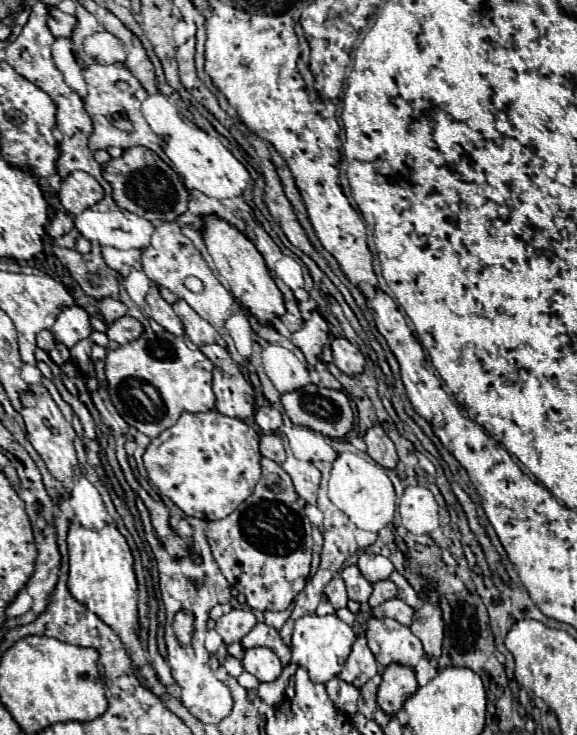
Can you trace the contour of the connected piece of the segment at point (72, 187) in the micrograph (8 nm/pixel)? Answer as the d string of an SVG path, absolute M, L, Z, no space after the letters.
M73 171L61 181L59 201L73 215L79 215L81 211L93 207L101 199L103 199L101 185L85 171Z

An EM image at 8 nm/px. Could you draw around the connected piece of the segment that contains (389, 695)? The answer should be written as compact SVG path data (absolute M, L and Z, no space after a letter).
M391 663L385 667L381 677L383 679L379 685L377 703L387 715L393 715L395 711L401 709L405 695L409 695L409 691L417 691L415 671L413 671L413 667Z

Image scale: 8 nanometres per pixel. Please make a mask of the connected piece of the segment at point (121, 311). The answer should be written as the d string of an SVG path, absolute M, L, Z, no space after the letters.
M107 297L107 299L103 299L103 301L99 303L99 311L101 311L105 323L111 325L115 319L119 319L119 317L123 317L123 315L127 313L127 307L125 307L121 301Z

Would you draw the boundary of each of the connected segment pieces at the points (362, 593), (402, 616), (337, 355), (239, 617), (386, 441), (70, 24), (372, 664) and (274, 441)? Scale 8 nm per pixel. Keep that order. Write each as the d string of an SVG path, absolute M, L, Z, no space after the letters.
M355 565L345 567L345 569L341 571L341 577L343 577L345 585L347 585L349 599L353 599L353 601L357 601L357 603L365 603L365 601L369 599L373 587L371 587L371 583L361 575L361 571L359 571Z
M389 599L389 601L385 601L385 603L377 605L377 607L373 607L373 609L371 609L371 615L377 617L377 619L379 619L379 617L393 617L393 619L397 619L399 623L403 623L403 625L409 627L411 617L413 617L413 609L411 609L407 603L403 603L401 599Z
M345 337L333 339L331 343L333 349L333 363L345 373L345 375L359 375L365 367L365 357L361 355L361 351L351 345Z
M231 609L227 615L223 615L217 625L215 631L223 637L223 643L239 643L253 627L255 627L257 619L251 611L247 609Z
M373 425L363 439L367 445L367 455L375 463L379 463L385 469L393 469L397 465L397 451L393 447L393 441L381 429L381 425Z
M49 7L49 15L47 15L47 25L51 29L53 35L65 35L65 37L71 37L73 29L75 29L75 23L77 19L73 15L67 15L63 13L61 9L57 7Z
M365 633L357 635L353 647L351 647L351 653L343 665L343 671L341 671L341 679L347 681L347 683L353 683L355 687L361 687L365 685L373 675L377 673L377 661L375 661L375 655L371 653L369 645L367 645L367 637Z
M275 433L261 435L261 455L273 459L275 463L283 463L285 461L283 439L279 435L275 435Z

